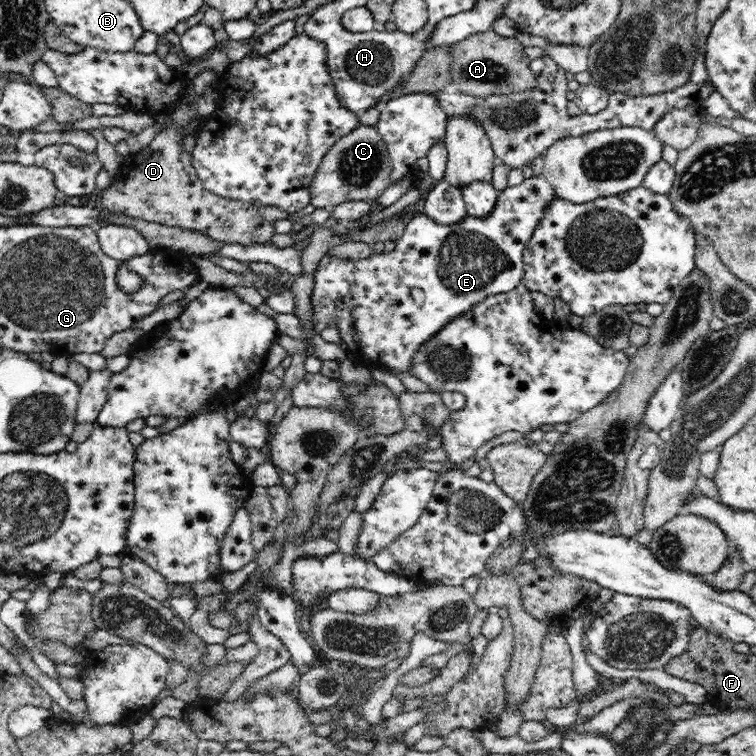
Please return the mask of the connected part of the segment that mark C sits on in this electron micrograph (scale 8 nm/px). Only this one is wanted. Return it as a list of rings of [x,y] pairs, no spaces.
[[[359,125],[339,138],[322,158],[310,186],[311,204],[315,208],[326,208],[351,200],[372,203],[391,186],[392,172],[392,159],[388,155],[386,141],[378,133],[378,129],[372,125]]]

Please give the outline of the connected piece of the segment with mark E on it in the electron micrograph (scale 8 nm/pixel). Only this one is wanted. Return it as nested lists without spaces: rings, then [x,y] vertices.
[[[532,176],[528,180],[524,180],[519,186],[507,186],[504,190],[498,193],[496,204],[492,212],[484,218],[474,217],[467,214],[461,221],[448,225],[436,222],[432,217],[428,217],[426,213],[418,213],[410,218],[406,223],[403,235],[395,242],[395,248],[391,252],[382,251],[379,254],[372,254],[369,257],[354,260],[350,258],[338,257],[338,255],[330,255],[326,253],[321,261],[318,263],[314,273],[314,286],[311,294],[312,313],[314,313],[315,330],[322,332],[324,328],[328,328],[330,324],[336,324],[340,333],[340,340],[342,344],[346,344],[346,352],[348,352],[349,359],[361,364],[362,366],[372,369],[389,369],[394,368],[398,372],[406,372],[412,374],[412,356],[418,352],[418,348],[428,342],[438,330],[446,324],[450,324],[455,319],[462,317],[468,313],[470,308],[476,306],[478,302],[482,302],[484,298],[488,298],[492,294],[504,294],[514,290],[516,286],[520,285],[523,280],[524,263],[523,252],[534,232],[538,223],[543,219],[545,208],[553,201],[555,197],[552,186],[547,182],[546,178],[540,176]]]

